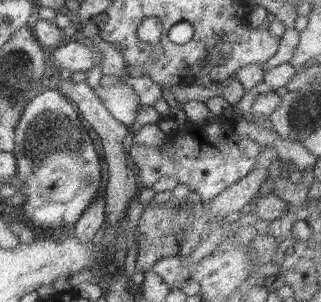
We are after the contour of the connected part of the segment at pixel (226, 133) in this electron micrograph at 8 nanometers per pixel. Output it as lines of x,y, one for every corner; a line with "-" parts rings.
219,118
202,122
186,121
184,127
166,135
161,147
134,145
127,152
130,163
138,169
137,180
142,188
152,188
160,178
172,177
189,190
200,194
202,203
218,197
227,187
254,171
264,145
236,132
232,119

